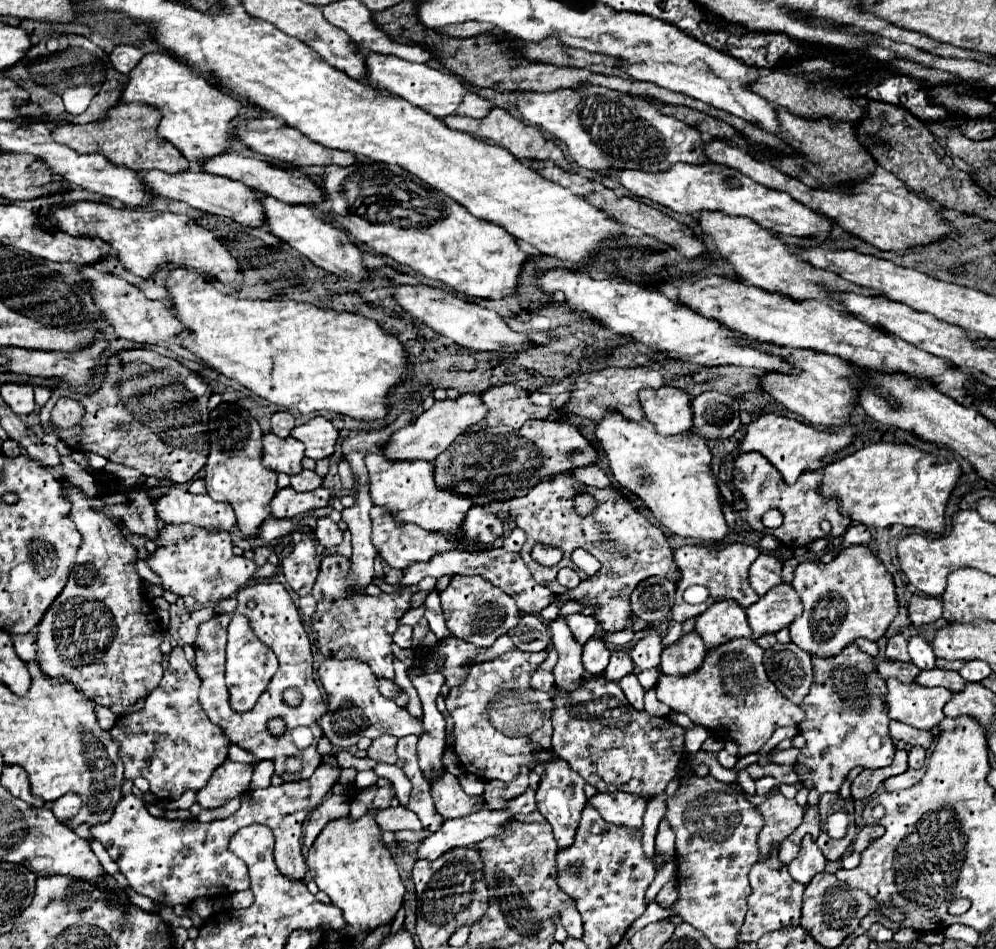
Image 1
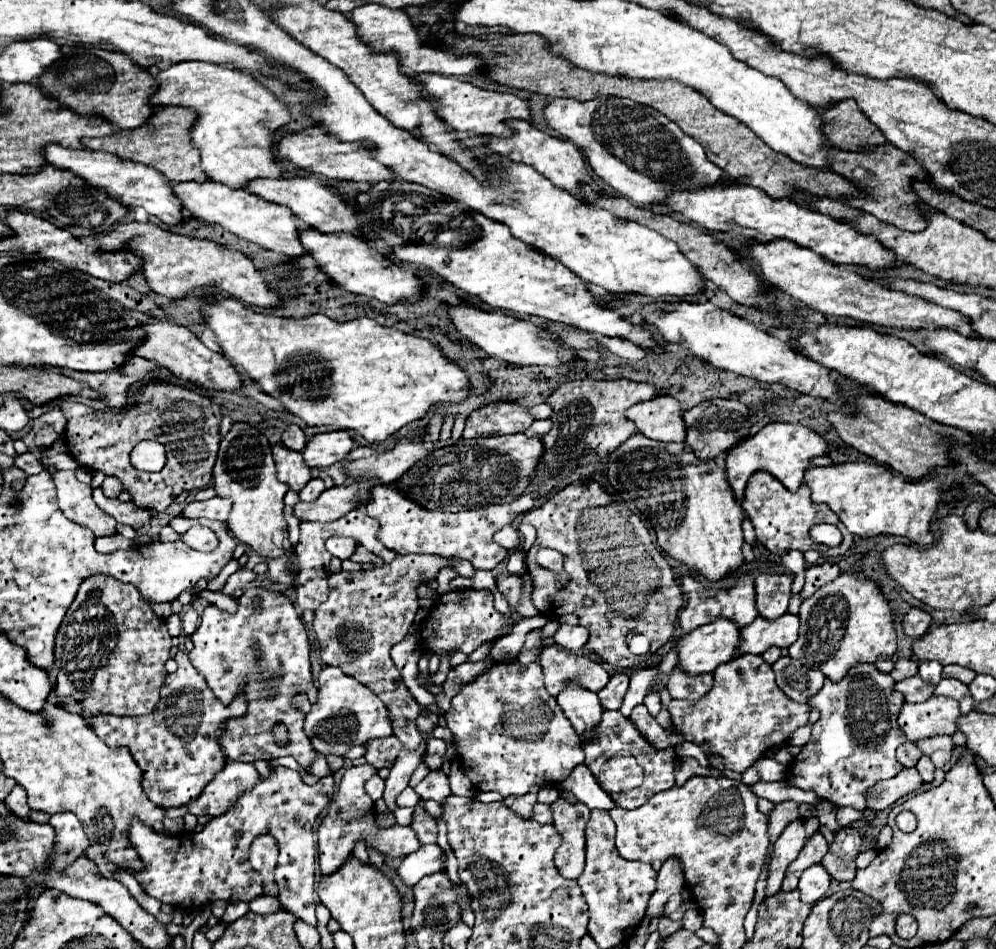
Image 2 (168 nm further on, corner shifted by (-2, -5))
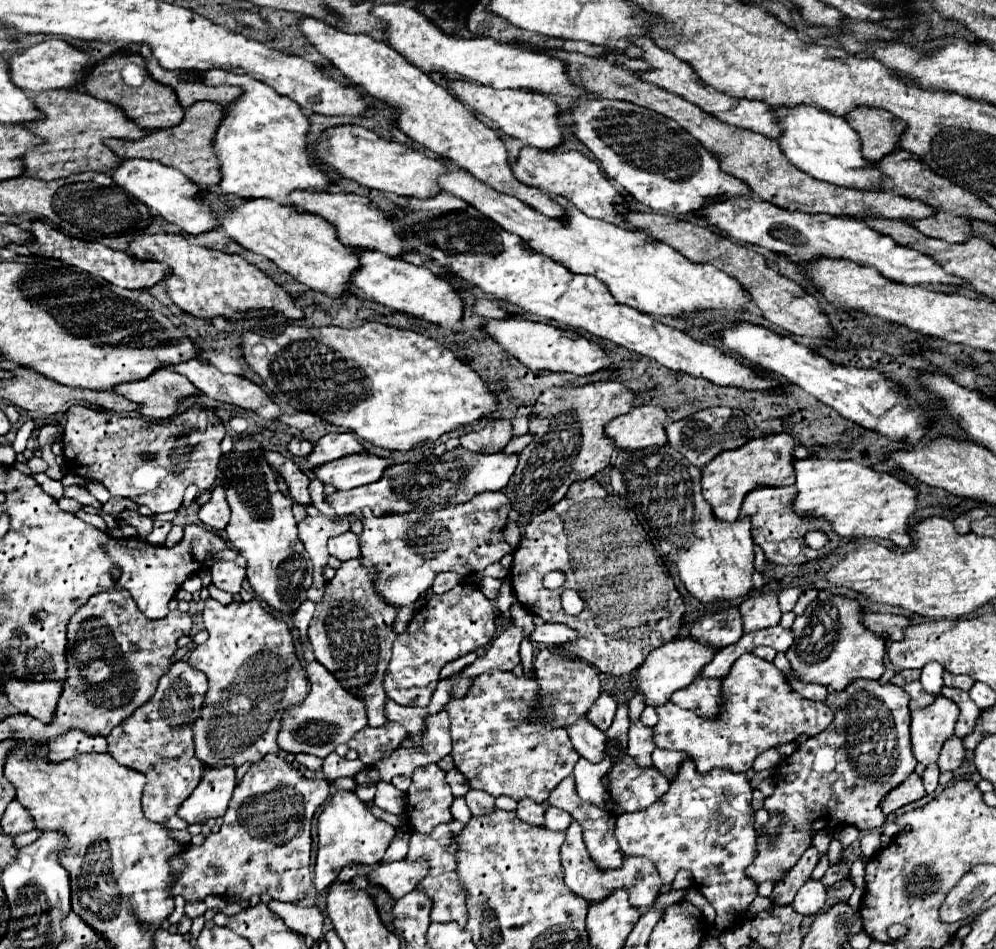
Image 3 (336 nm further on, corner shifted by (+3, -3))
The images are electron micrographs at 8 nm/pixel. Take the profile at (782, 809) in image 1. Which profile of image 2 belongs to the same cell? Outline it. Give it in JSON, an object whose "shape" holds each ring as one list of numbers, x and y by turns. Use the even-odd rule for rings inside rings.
{"shape":[[798,819,794,823,790,823,784,833,778,837,778,841,774,843,774,857,770,863,770,875,768,875,768,885,766,885,766,897,772,897,780,891,784,873,788,869,788,865,798,857,800,849,804,847,804,823]]}

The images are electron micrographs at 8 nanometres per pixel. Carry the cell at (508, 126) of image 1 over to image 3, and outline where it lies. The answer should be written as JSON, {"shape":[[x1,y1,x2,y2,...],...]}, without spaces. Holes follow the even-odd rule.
{"shape":[[523,147,519,151,517,161,511,165,513,175,537,189,543,189,551,197,567,197,581,209,587,217,609,219,613,213,613,205,625,203,623,195,609,183,609,179,601,173,601,169,587,159,579,151,559,151,559,149,535,149]]}

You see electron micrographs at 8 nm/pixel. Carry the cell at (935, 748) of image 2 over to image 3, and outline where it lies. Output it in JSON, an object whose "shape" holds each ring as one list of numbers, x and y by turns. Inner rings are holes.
{"shape":[[951,737,947,739,947,743,943,745,943,751,939,753,939,769,941,771,955,771,961,761,965,757,965,747,961,745,959,737]]}

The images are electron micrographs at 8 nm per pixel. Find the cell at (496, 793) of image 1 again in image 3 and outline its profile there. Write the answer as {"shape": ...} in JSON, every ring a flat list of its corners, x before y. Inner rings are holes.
{"shape":[[521,799,521,801,517,801,517,811,515,813,521,821,533,823,533,825,543,825,545,807,541,803,535,803,533,799]]}

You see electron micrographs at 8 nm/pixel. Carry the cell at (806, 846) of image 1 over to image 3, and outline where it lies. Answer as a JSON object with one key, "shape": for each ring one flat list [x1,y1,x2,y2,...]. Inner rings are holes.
{"shape":[[809,879,809,883,803,883,801,891,793,899,793,909,801,915,813,915,819,913,825,905,825,885,819,879]]}

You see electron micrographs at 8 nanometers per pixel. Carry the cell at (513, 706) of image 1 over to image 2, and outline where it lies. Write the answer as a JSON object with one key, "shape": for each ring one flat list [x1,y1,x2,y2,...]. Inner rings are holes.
{"shape":[[516,661,510,665,494,665,464,685,452,699,452,707,444,719,454,733,462,771,478,791,498,791,504,797,526,795,534,785,550,787,564,781,584,761,580,737,576,737,576,731,562,717,562,709,552,697,550,709,546,707,544,691,540,665,522,665]]}

